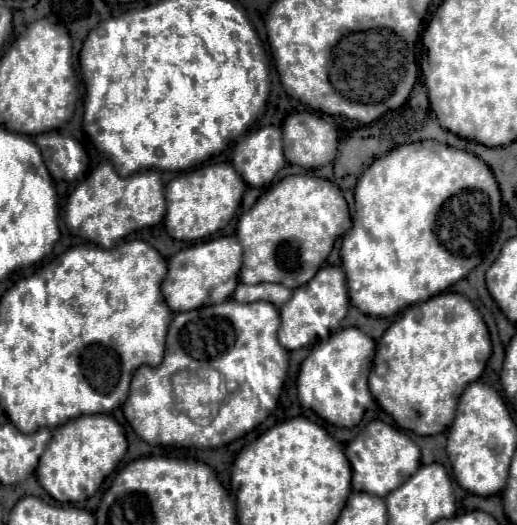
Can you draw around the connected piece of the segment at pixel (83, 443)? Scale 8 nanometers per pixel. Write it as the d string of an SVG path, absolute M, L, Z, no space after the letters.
M82 415L58 429L54 429L52 441L40 457L36 469L40 485L58 503L78 503L92 497L102 481L118 467L120 459L126 455L128 443L122 433L120 423L110 415Z

